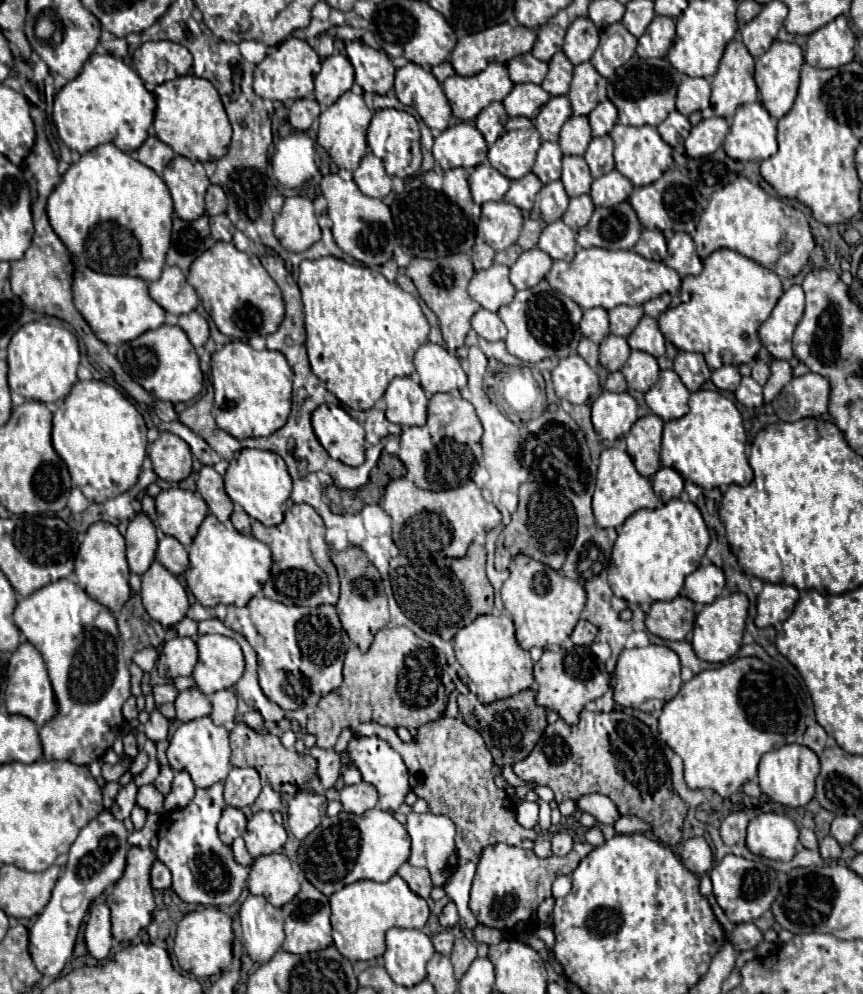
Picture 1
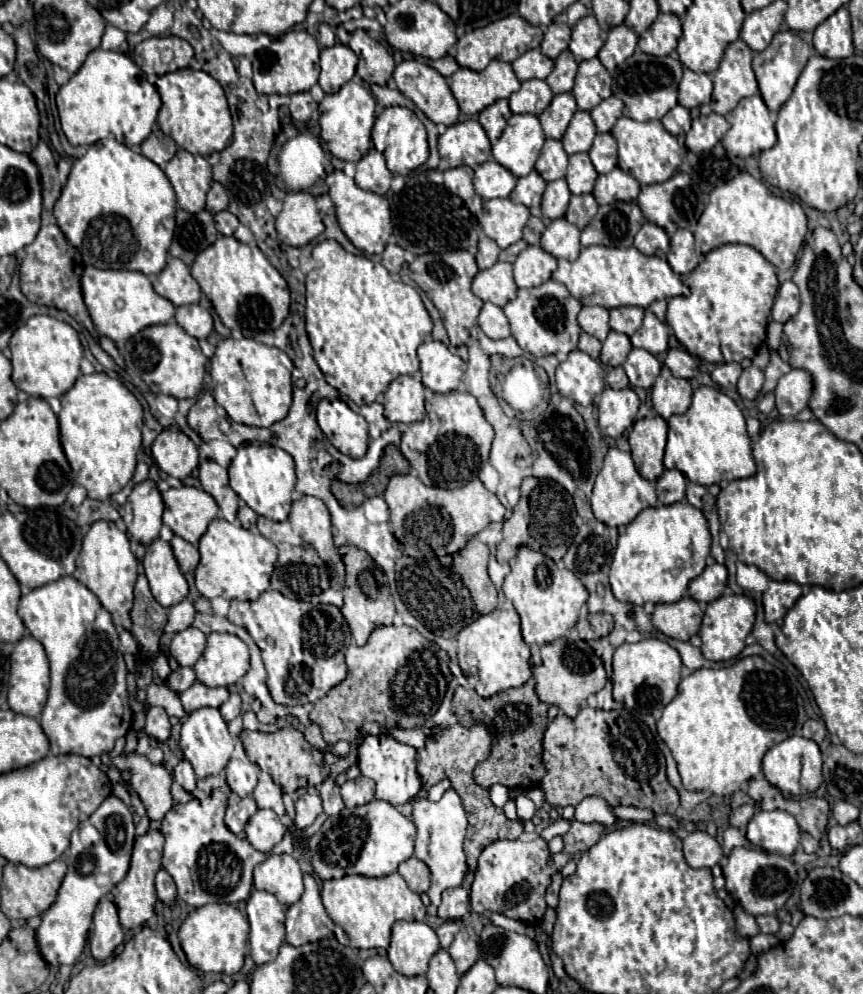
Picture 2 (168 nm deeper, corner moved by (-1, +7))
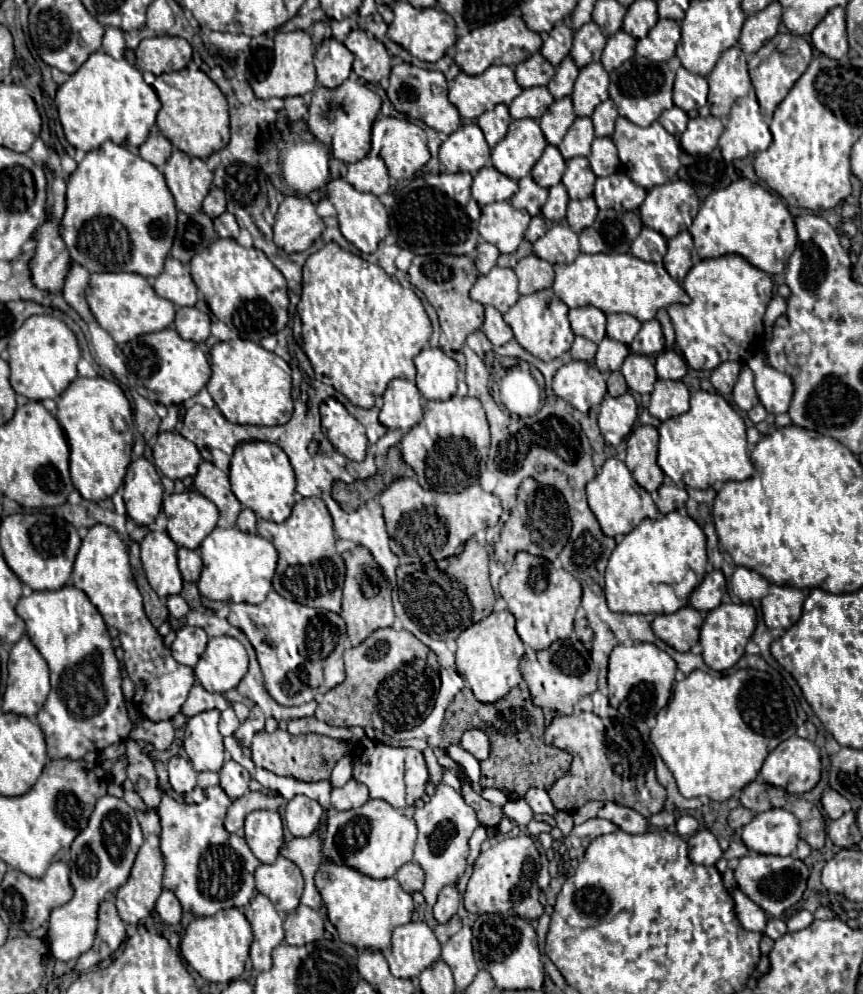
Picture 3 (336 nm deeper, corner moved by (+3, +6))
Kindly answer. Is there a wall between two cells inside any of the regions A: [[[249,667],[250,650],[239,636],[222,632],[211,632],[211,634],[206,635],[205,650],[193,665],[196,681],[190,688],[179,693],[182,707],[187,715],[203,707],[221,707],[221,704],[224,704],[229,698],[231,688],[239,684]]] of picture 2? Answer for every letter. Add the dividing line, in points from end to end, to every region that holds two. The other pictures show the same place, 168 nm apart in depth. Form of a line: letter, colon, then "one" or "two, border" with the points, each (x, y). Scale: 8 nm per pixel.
A: two, border (196, 681), (201, 681), (211, 687), (227, 686), (230, 688)

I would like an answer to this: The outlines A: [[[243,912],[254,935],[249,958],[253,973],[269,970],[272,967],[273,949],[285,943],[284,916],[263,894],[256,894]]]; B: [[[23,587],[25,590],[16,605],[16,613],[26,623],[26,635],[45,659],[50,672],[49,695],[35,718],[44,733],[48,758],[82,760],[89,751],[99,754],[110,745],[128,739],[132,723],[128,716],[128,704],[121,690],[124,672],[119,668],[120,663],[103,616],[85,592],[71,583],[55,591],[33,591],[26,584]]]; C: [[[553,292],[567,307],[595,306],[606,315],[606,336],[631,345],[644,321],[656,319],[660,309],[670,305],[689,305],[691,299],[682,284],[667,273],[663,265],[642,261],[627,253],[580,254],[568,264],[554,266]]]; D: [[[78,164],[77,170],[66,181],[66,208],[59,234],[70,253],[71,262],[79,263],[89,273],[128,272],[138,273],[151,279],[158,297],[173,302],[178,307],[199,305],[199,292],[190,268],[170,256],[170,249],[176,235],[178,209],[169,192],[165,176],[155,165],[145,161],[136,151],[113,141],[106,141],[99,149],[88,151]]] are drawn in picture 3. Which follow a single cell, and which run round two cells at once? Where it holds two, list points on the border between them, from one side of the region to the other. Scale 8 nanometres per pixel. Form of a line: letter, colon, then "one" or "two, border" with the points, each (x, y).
A: one
B: one
C: two, border (606, 315), (609, 313), (627, 312), (641, 322)
D: two, border (169, 256), (165, 259), (158, 275), (151, 279)

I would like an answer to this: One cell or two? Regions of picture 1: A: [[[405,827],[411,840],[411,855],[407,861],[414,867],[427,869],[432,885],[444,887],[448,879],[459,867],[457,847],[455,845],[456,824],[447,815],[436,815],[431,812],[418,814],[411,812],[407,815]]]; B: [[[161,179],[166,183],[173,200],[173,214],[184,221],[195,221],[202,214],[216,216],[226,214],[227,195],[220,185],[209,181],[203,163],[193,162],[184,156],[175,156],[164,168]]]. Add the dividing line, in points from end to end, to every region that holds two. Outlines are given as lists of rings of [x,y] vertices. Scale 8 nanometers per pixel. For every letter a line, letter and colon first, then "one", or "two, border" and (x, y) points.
A: one
B: two, border (212, 183), (204, 195), (204, 210), (206, 212)

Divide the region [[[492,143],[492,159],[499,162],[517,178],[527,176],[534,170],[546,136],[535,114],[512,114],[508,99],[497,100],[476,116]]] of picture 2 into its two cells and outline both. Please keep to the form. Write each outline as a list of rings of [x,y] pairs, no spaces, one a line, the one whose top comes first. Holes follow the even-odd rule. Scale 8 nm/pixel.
[[[508,99],[497,100],[491,106],[483,109],[476,118],[479,124],[483,126],[490,143],[495,143],[503,133],[505,125],[512,115]]]
[[[512,114],[503,133],[492,143],[492,159],[517,178],[534,170],[546,136],[535,114]]]

